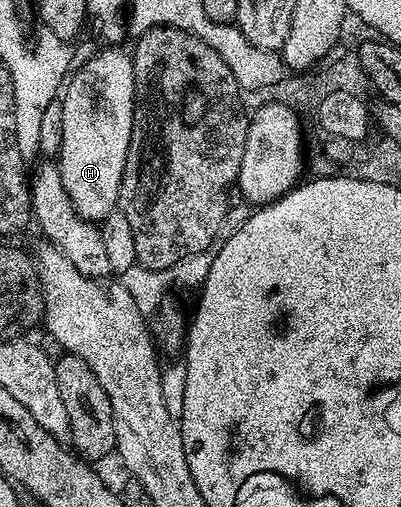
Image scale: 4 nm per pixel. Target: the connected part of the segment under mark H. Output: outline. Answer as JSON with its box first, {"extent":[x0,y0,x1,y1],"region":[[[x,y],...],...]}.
{"extent":[59,45,135,221],"region":[[[113,45],[103,50],[106,51],[91,56],[72,72],[60,100],[63,145],[59,166],[63,187],[67,189],[67,197],[71,197],[71,205],[90,221],[106,219],[118,206],[119,185],[123,181],[133,128],[135,73],[132,58]]]}

